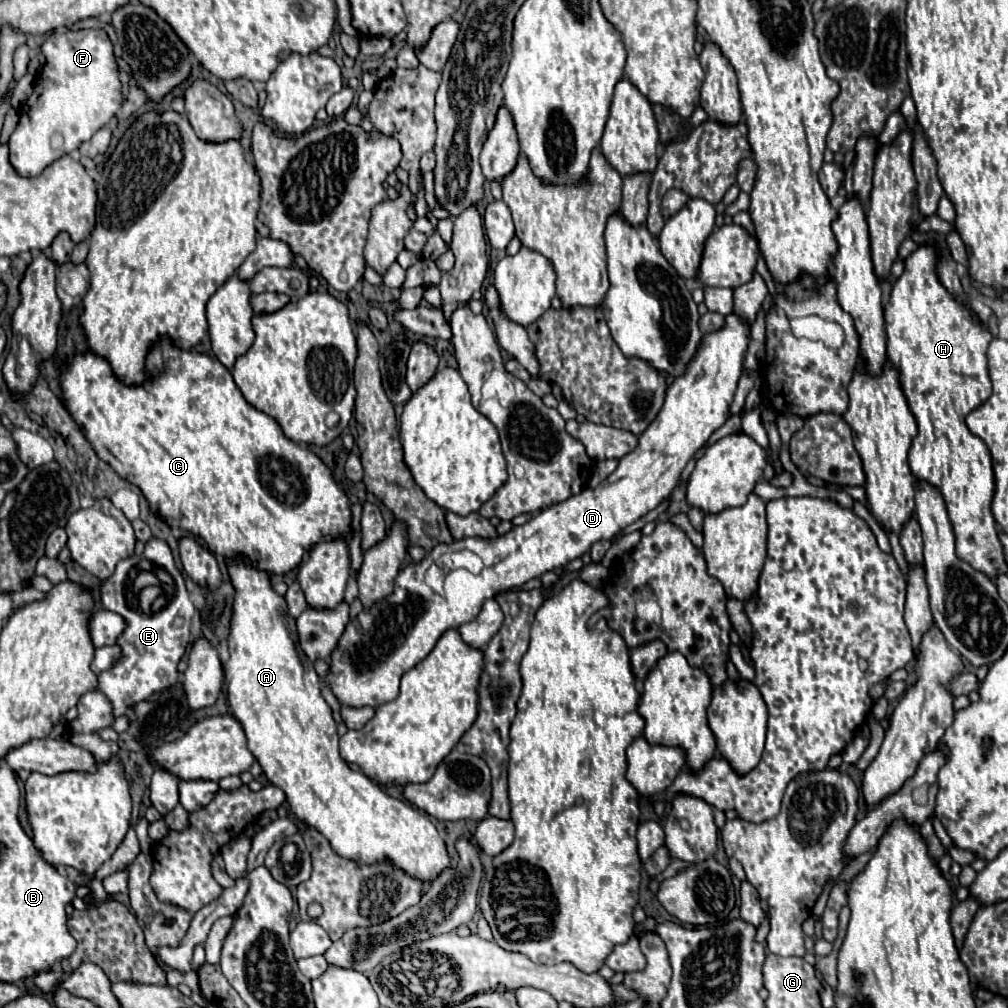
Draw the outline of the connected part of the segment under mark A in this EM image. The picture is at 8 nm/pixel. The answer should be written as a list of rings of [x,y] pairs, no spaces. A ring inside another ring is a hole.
[[[229,559],[227,565],[231,583],[237,591],[231,615],[231,633],[227,641],[231,655],[225,667],[227,699],[235,719],[241,723],[247,735],[249,751],[259,761],[263,773],[275,787],[283,789],[289,811],[295,815],[295,819],[317,829],[331,843],[339,857],[361,865],[389,861],[409,877],[421,883],[431,883],[437,875],[451,867],[451,855],[439,831],[425,813],[411,807],[409,803],[389,797],[377,783],[373,783],[361,771],[349,769],[349,765],[341,759],[337,725],[329,705],[321,697],[321,681],[313,665],[297,649],[297,641],[293,639],[297,631],[287,615],[285,599],[271,589],[269,575],[251,567],[245,559]]]

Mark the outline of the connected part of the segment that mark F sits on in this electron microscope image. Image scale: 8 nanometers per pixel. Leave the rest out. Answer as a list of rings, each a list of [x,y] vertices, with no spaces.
[[[83,29],[83,31],[67,31],[67,33],[49,35],[43,41],[41,49],[45,55],[45,65],[37,77],[31,97],[21,107],[17,129],[9,137],[11,165],[21,177],[39,177],[51,163],[79,149],[79,145],[85,139],[89,141],[93,133],[97,133],[115,117],[123,101],[113,47],[103,29]]]

